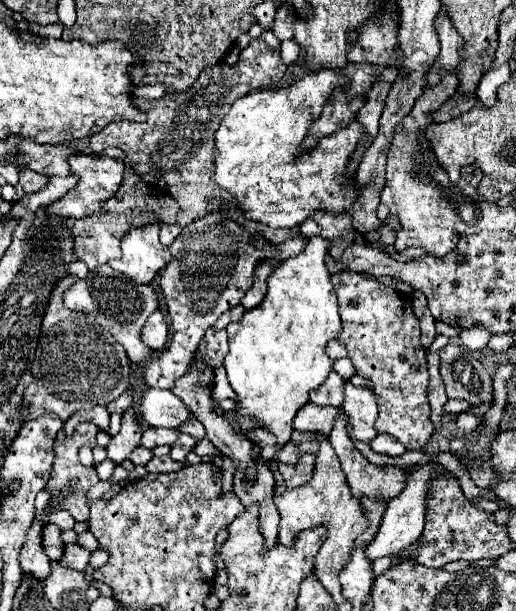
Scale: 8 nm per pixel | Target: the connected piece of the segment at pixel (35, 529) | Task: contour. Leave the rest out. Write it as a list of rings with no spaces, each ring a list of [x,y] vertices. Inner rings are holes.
[[[34,518],[34,524],[28,530],[26,544],[20,550],[20,566],[22,572],[32,574],[40,580],[44,580],[50,574],[50,558],[46,556],[42,548],[42,530],[46,522],[42,518]]]

